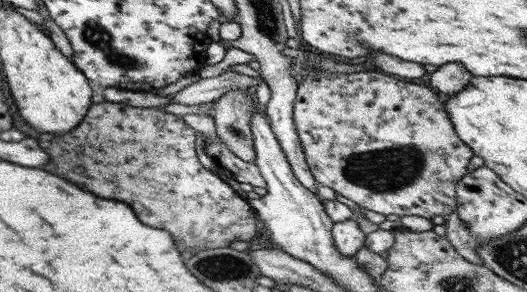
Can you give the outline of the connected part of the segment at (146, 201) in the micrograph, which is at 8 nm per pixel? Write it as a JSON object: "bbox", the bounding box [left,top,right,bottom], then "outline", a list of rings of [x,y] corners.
{"bbox":[38,102,258,254],"outline":[[[102,102],[92,103],[88,109],[87,115],[80,121],[78,126],[68,131],[67,133],[48,133],[40,132],[38,142],[44,152],[48,153],[49,160],[46,162],[46,170],[52,170],[52,174],[60,174],[80,186],[86,186],[90,192],[102,196],[102,198],[116,199],[116,202],[128,203],[128,206],[133,208],[136,216],[140,218],[140,222],[152,226],[152,228],[160,228],[168,231],[174,239],[174,243],[178,246],[180,252],[192,250],[194,254],[202,252],[202,250],[210,250],[212,248],[226,248],[230,246],[230,242],[236,240],[250,241],[255,236],[255,224],[258,222],[254,218],[255,210],[250,206],[247,199],[239,196],[229,183],[224,180],[223,176],[218,176],[216,172],[206,169],[202,162],[198,159],[198,152],[196,151],[196,136],[198,132],[188,125],[180,115],[173,114],[161,110],[160,107],[138,108],[122,102]]]}

